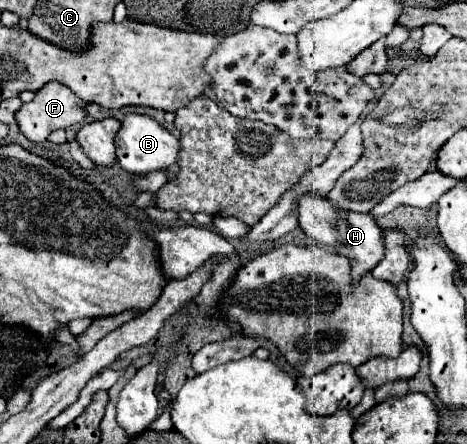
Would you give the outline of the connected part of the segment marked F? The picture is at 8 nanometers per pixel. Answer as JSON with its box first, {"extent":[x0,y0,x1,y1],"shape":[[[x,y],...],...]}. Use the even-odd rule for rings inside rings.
{"extent":[16,83,92,141],"shape":[[[50,83],[50,85],[44,85],[34,101],[30,103],[24,103],[22,109],[16,113],[16,121],[18,121],[18,127],[20,131],[30,139],[30,141],[46,141],[46,137],[54,131],[54,129],[66,129],[70,125],[76,125],[76,123],[84,123],[86,117],[88,117],[88,107],[92,103],[88,101],[82,101],[78,95],[74,95],[66,85],[58,85],[58,83]]]}

